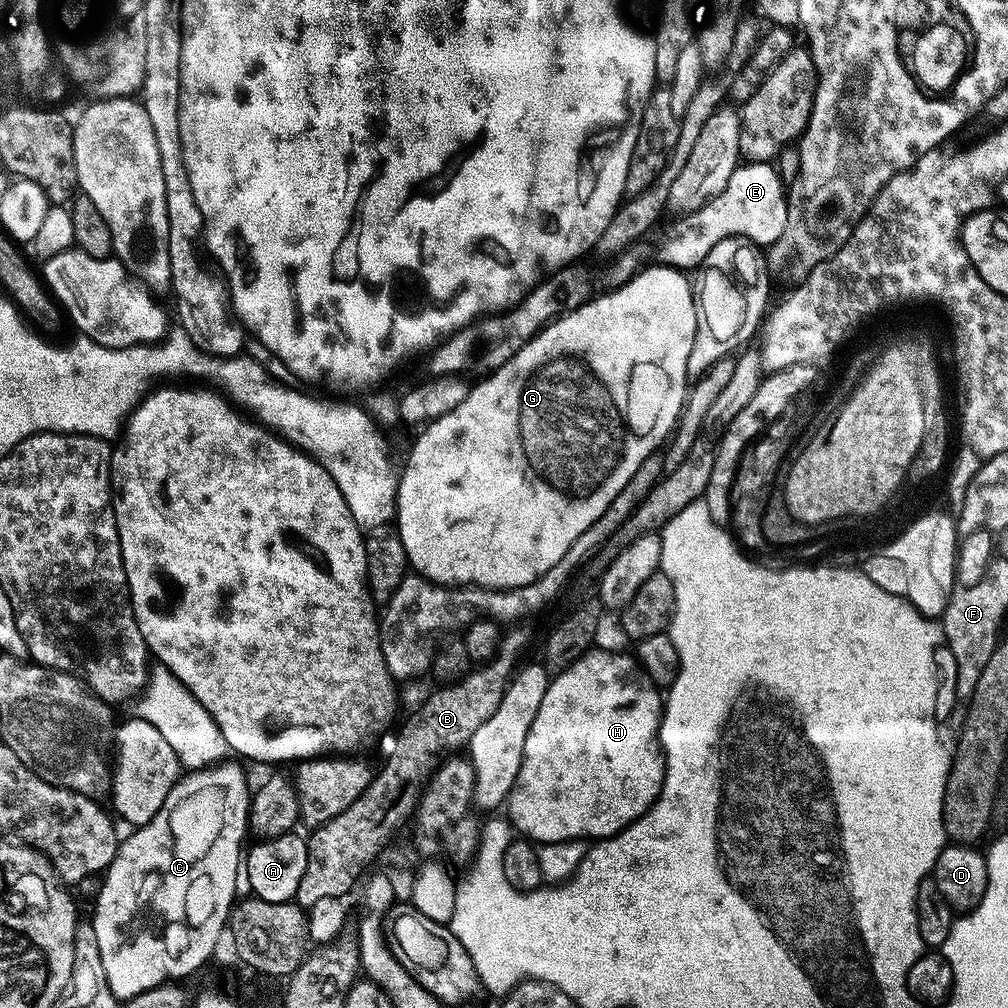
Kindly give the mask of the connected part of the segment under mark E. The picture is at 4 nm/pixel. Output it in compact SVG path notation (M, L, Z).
M741 163L734 174L730 174L730 182L726 182L722 194L710 198L698 211L687 213L681 219L684 221L669 234L662 248L663 263L681 270L699 269L706 254L710 254L722 238L731 236L750 238L756 244L769 246L783 234L789 211L786 184L780 179L779 171L771 163Z

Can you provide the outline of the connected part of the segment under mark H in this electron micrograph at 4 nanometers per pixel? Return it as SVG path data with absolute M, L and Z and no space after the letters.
M593 647L569 668L549 679L546 694L526 734L526 746L518 778L508 791L507 819L521 837L537 845L563 840L613 836L655 804L664 785L666 761L660 747L662 692L648 677L635 655Z

